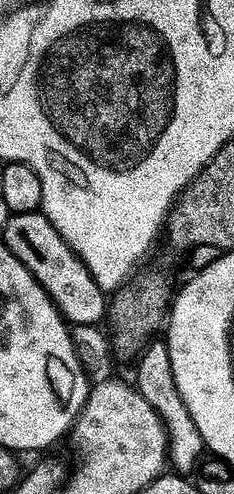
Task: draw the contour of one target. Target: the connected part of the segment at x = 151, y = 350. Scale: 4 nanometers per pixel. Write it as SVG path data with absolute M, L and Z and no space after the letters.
M150 342L141 352L137 363L137 380L135 386L143 397L154 407L155 413L162 419L169 438L168 462L172 470L182 477L189 477L198 470L199 464L206 458L207 448L203 441L203 433L199 433L199 425L195 425L195 417L191 417L191 409L187 409L187 401L179 393L179 385L175 385L175 369L171 369L171 353L168 342Z

